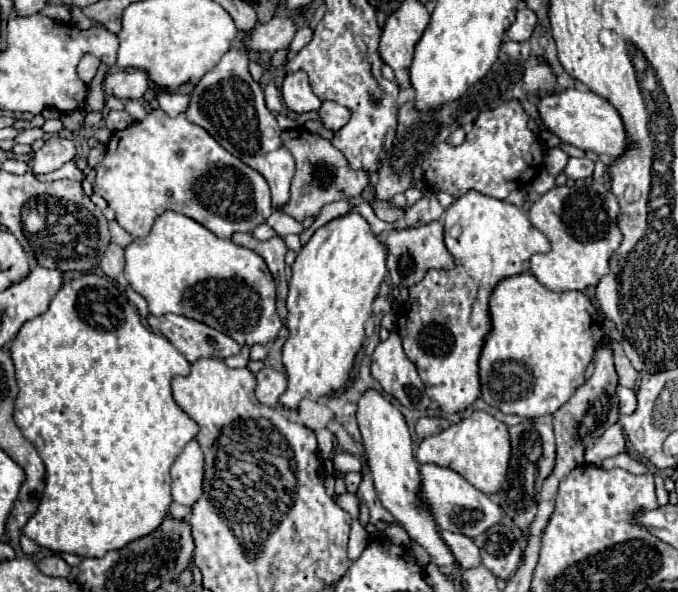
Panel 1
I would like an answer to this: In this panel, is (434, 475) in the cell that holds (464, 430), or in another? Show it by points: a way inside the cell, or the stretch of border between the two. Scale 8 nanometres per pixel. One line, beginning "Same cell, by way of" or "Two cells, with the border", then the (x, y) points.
Two cells, with the border (420, 465), (430, 463), (440, 465), (441, 467), (448, 467), (459, 473), (461, 477), (464, 477), (473, 487), (493, 497)

